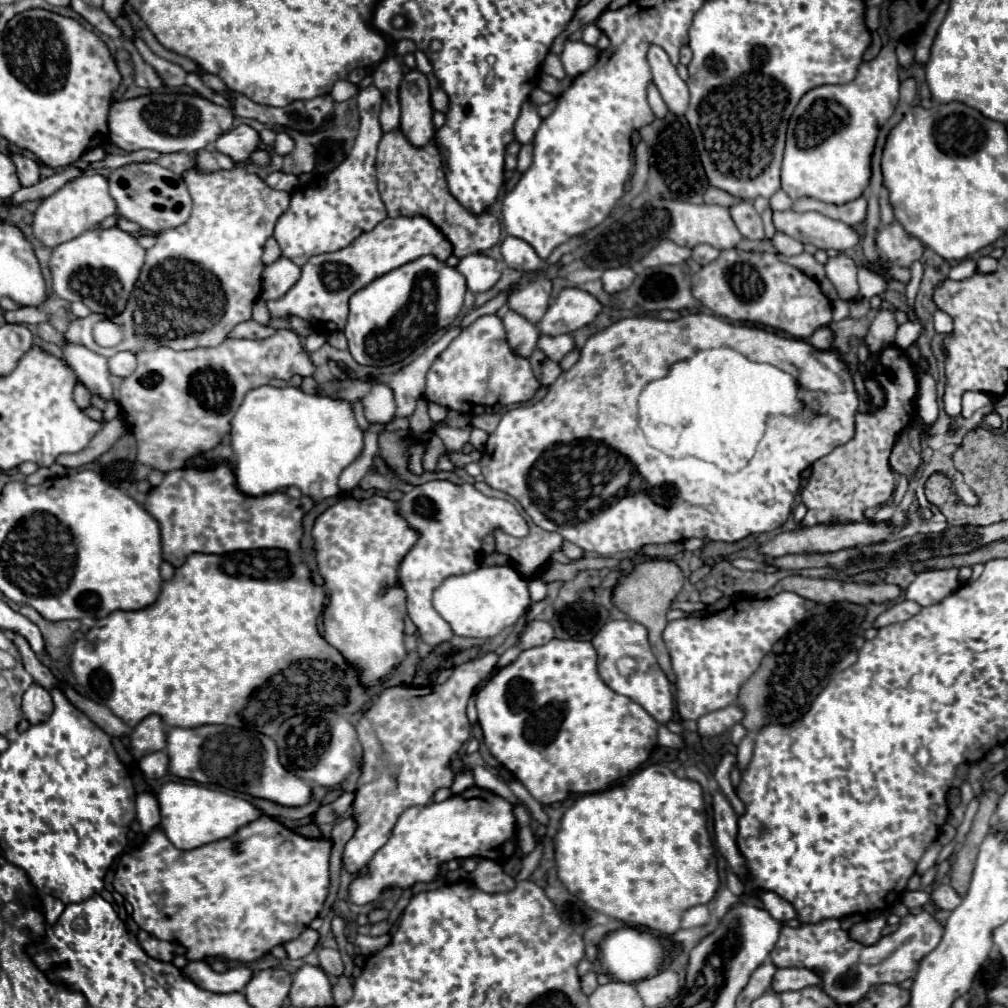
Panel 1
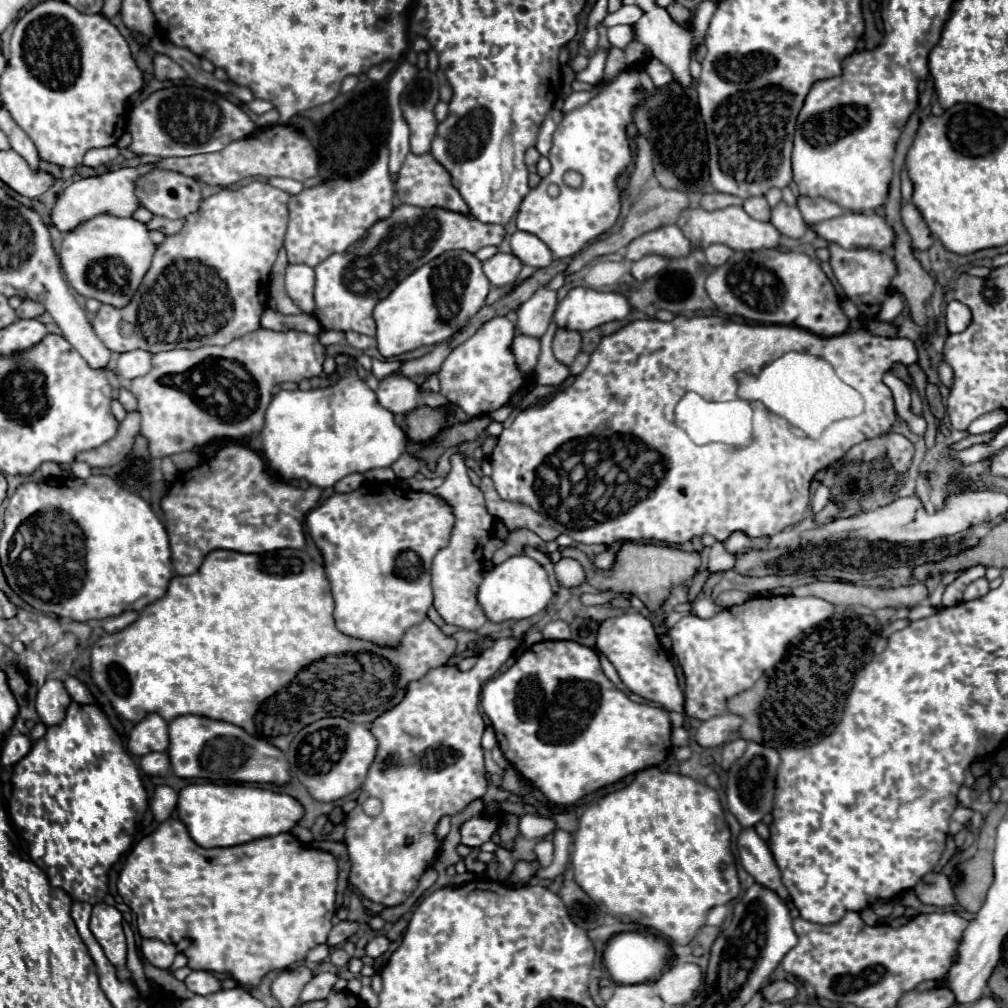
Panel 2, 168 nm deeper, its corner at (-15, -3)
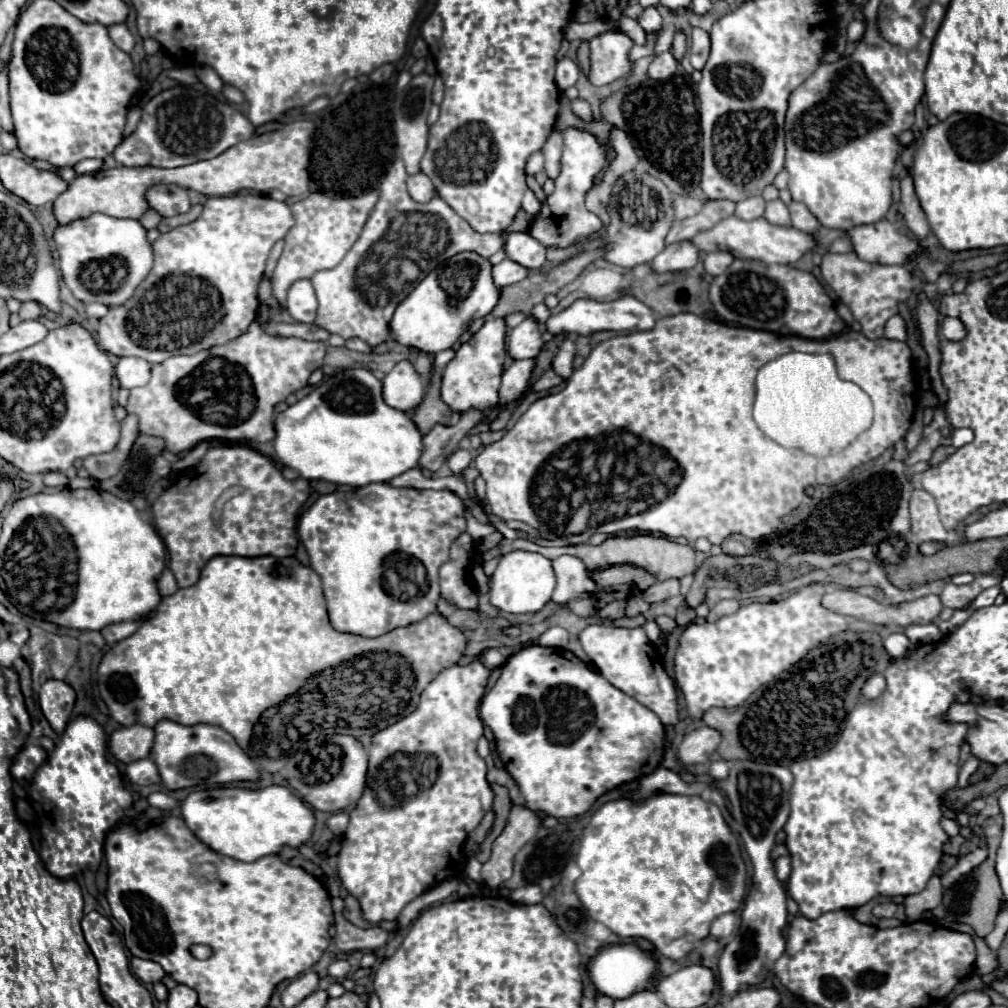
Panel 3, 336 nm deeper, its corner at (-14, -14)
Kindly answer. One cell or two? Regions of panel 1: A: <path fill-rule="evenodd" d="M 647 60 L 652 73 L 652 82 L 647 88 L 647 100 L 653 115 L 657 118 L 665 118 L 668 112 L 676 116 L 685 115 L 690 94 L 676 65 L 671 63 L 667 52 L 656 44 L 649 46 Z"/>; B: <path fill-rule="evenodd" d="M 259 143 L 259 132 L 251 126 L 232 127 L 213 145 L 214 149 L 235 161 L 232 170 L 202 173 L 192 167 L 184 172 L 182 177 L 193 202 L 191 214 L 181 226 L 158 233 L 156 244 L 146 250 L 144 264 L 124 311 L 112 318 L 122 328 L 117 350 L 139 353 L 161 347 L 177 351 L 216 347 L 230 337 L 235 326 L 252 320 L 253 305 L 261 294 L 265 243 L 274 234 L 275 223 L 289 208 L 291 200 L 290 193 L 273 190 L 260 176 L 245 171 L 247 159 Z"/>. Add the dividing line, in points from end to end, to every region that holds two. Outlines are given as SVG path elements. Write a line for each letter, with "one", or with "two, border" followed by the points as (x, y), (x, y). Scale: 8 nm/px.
A: two, border (652, 81), (661, 96), (669, 111)
B: one

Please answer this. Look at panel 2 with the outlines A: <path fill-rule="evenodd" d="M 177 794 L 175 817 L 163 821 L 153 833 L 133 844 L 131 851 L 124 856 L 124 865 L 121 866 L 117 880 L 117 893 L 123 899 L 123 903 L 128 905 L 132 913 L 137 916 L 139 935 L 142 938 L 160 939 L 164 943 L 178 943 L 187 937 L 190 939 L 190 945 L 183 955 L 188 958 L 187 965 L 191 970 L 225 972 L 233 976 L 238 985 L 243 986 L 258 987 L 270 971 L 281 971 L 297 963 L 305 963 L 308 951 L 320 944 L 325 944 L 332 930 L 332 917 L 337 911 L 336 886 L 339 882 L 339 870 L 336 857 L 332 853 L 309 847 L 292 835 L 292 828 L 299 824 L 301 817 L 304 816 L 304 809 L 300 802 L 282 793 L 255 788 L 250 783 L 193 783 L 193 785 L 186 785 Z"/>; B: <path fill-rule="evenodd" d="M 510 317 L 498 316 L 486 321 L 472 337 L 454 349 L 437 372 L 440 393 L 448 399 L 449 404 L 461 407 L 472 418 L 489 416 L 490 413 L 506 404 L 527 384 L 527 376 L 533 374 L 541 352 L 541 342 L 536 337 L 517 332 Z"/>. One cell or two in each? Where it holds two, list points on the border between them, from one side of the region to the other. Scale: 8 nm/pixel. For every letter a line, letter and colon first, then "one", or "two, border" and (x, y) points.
A: two, border (175, 815), (187, 829), (189, 836), (206, 848), (232, 846), (261, 836), (290, 832)
B: two, border (517, 332), (513, 336), (511, 353), (517, 365), (527, 375)

